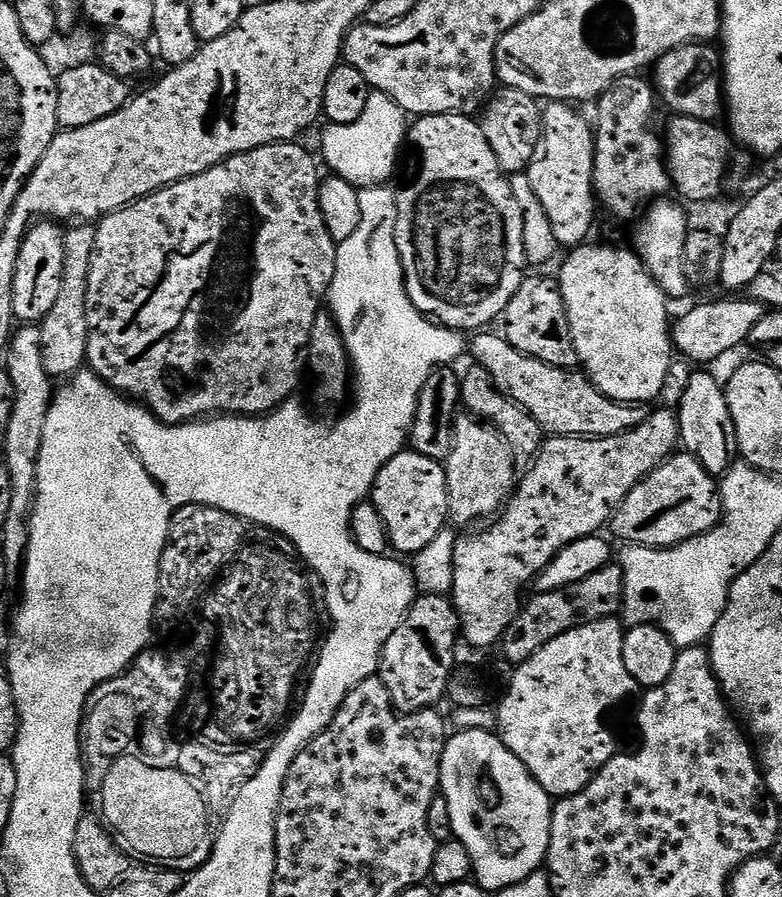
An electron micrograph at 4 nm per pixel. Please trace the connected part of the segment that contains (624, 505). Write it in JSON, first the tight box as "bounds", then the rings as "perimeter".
{"bounds":[610,454,724,548],"perimeter":[[[673,454],[659,464],[644,480],[639,480],[626,494],[626,498],[616,507],[610,521],[610,529],[623,543],[637,548],[673,548],[695,536],[705,536],[711,528],[720,523],[724,506],[720,498],[717,477],[711,476],[693,456]]]}

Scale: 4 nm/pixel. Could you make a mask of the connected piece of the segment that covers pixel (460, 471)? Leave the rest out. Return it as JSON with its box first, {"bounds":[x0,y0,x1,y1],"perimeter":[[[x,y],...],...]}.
{"bounds":[446,418,518,525],"perimeter":[[[460,418],[456,421],[454,450],[446,462],[448,511],[453,525],[472,524],[483,516],[495,517],[518,483],[518,469],[512,462],[508,443],[495,428],[485,426],[476,418],[467,419]]]}

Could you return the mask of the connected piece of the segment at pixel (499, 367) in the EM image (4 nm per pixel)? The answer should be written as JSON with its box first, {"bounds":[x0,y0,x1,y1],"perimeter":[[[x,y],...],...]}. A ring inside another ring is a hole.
{"bounds":[470,330,650,438],"perimeter":[[[484,330],[470,340],[470,356],[472,356],[477,365],[486,370],[486,374],[490,374],[490,378],[496,383],[496,389],[499,392],[506,393],[517,406],[529,412],[534,418],[534,422],[538,422],[538,426],[543,428],[545,433],[552,436],[586,436],[589,438],[599,438],[601,436],[617,436],[623,432],[631,432],[633,428],[637,428],[642,422],[646,422],[650,415],[648,404],[623,404],[621,400],[611,400],[606,394],[602,394],[587,375],[580,370],[569,370],[567,368],[559,368],[558,366],[550,366],[546,362],[538,362],[538,358],[530,358],[526,354],[522,354],[518,350],[514,350],[514,346],[510,346],[510,342],[506,342],[503,334],[496,336],[492,330]]]}

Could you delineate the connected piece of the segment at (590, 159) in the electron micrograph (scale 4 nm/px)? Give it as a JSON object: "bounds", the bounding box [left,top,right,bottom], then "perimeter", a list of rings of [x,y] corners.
{"bounds":[526,102,598,249],"perimeter":[[[552,102],[543,109],[543,124],[540,141],[526,171],[542,210],[550,217],[554,238],[558,238],[561,249],[579,248],[589,239],[592,223],[598,213],[598,201],[594,182],[594,158],[596,137],[593,125],[580,112],[575,112],[568,102]]]}

